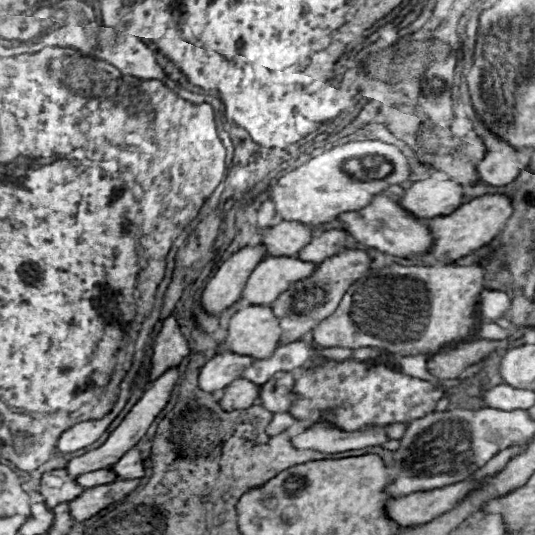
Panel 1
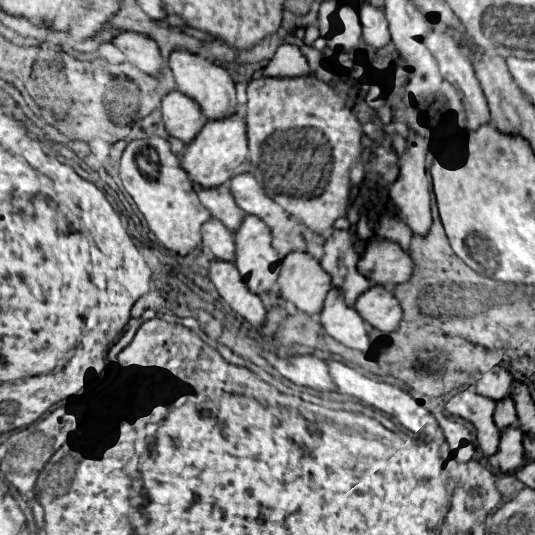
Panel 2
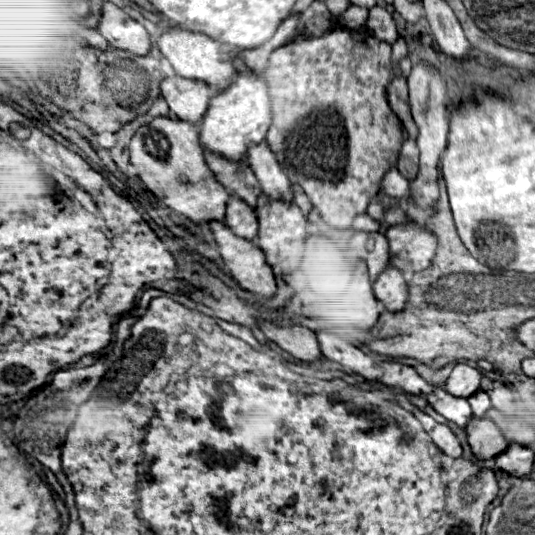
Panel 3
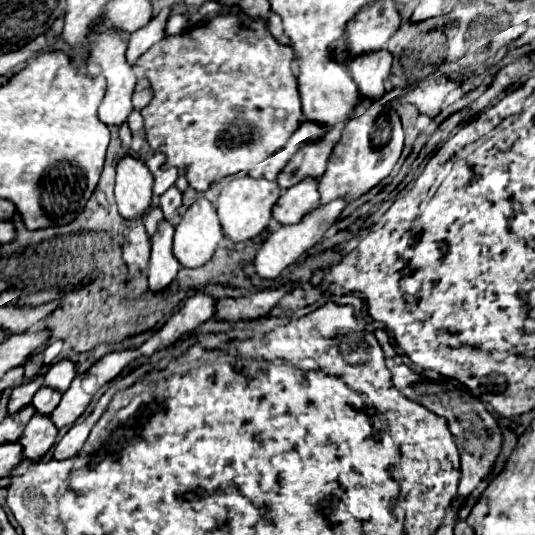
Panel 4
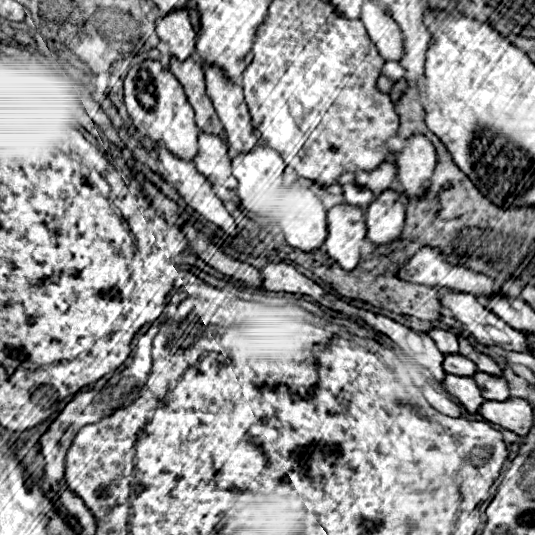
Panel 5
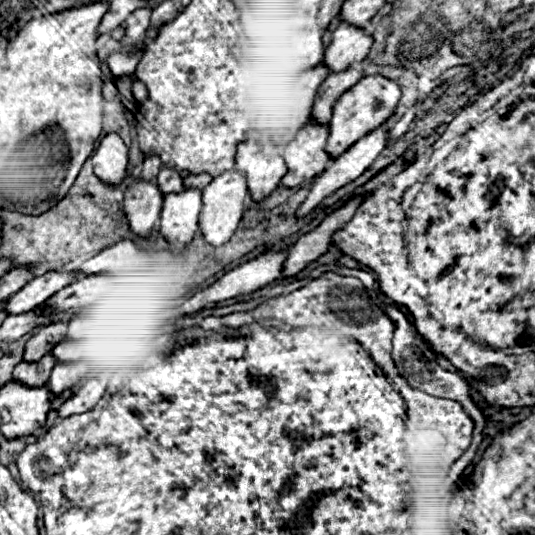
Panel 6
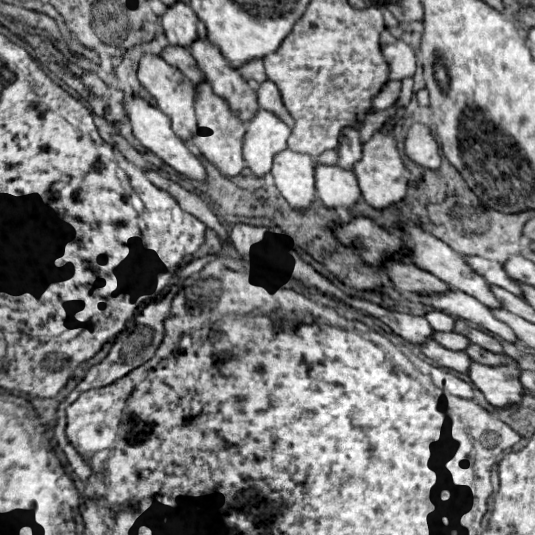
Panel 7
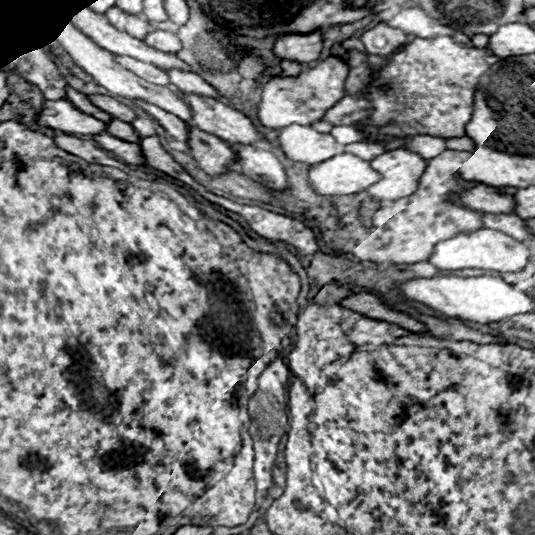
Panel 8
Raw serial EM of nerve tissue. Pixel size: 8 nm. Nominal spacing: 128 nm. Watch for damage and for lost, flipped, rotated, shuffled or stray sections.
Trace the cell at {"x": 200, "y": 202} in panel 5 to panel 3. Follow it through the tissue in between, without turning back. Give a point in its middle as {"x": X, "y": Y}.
{"x": 248, "y": 266}

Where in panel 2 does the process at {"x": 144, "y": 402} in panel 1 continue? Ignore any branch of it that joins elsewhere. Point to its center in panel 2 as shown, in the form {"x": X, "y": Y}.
{"x": 385, "y": 398}

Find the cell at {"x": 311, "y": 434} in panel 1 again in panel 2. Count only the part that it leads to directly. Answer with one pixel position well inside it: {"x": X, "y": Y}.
{"x": 412, "y": 196}

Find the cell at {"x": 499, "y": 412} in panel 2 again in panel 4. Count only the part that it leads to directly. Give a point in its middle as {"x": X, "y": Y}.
{"x": 45, "y": 401}

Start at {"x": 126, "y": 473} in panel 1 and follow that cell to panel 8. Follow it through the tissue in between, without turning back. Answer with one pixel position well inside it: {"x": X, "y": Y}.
{"x": 145, "y": 127}

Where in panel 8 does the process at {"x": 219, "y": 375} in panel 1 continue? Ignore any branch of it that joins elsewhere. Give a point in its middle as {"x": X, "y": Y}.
{"x": 299, "y": 144}

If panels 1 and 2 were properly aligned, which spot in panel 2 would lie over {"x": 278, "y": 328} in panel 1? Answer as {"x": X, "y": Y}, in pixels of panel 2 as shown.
{"x": 306, "y": 277}

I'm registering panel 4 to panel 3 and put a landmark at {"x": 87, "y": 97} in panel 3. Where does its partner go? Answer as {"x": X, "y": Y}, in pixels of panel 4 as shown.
{"x": 437, "y": 95}

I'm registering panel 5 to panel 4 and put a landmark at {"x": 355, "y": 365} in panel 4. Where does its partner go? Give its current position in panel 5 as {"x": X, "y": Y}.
{"x": 170, "y": 368}

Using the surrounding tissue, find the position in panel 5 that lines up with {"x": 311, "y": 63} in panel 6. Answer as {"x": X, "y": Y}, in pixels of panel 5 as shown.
{"x": 207, "y": 37}

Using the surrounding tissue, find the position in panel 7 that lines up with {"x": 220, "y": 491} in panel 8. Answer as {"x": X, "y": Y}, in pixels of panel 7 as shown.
{"x": 111, "y": 413}

